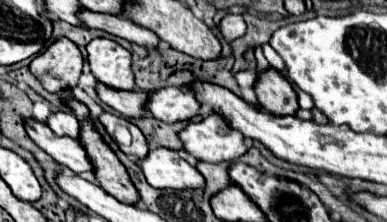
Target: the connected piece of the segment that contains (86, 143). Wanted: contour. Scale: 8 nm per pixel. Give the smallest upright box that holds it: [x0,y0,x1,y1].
[63,91,139,203]

